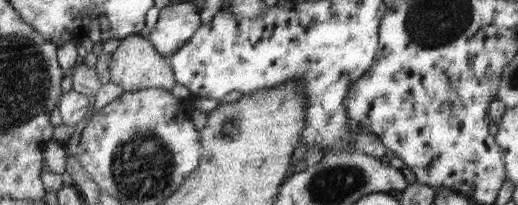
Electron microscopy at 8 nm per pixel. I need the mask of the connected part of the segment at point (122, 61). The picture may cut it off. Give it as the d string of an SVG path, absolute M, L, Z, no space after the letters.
M140 35L123 38L117 49L110 54L110 81L122 87L125 92L151 88L171 90L177 83L169 58L160 54L149 38Z

